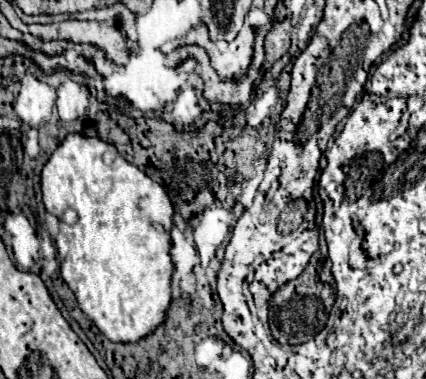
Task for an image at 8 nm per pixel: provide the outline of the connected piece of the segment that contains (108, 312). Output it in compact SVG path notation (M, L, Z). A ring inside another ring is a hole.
M74 132L74 134L68 134L58 144L58 148L52 152L52 156L48 158L48 162L42 168L42 200L44 200L46 210L60 220L60 232L56 236L56 250L58 250L58 258L60 258L62 278L70 286L70 290L76 294L80 310L100 328L100 332L106 338L110 338L112 342L136 342L142 336L150 334L158 324L162 324L164 308L170 304L170 276L174 270L174 264L170 258L170 228L172 228L174 206L172 206L168 194L164 192L164 188L158 182L154 182L152 178L148 178L140 168L130 164L126 158L122 158L122 154L116 150L114 144L108 144L108 142L100 140L98 136L84 136L84 134Z

